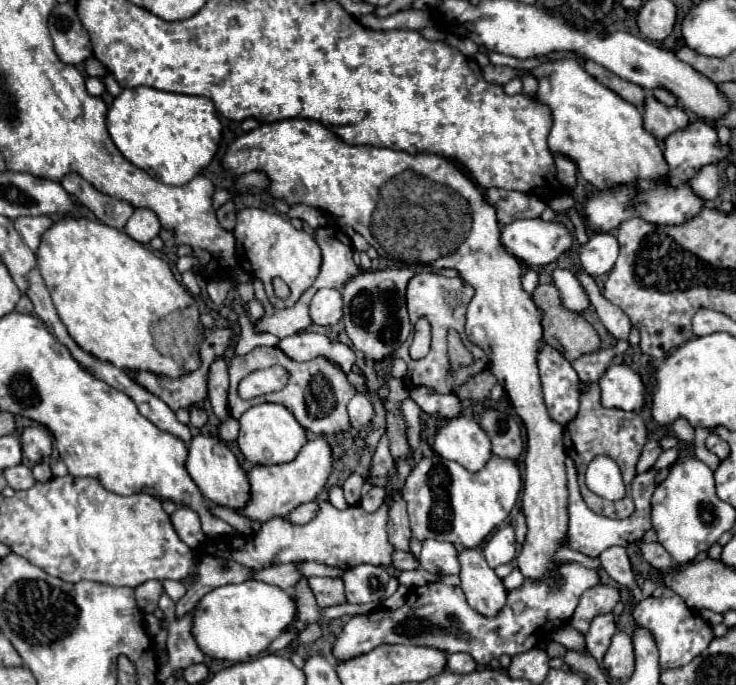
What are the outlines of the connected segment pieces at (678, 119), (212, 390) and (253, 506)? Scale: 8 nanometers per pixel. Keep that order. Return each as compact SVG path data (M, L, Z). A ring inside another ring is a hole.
M648 93L644 105L644 127L658 141L664 141L672 131L680 131L680 127L688 127L688 123L690 119L680 107L666 107Z
M216 357L208 371L208 399L218 419L228 417L228 365L224 357Z
M324 437L306 441L306 445L300 449L298 457L290 463L282 465L256 465L248 473L250 481L250 503L240 511L248 519L256 521L268 521L270 517L288 517L290 511L294 511L298 505L314 501L320 491L324 489L330 473L332 473L332 449Z

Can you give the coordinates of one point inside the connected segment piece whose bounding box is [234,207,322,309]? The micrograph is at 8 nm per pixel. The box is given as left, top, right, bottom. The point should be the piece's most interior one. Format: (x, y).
(273, 247)

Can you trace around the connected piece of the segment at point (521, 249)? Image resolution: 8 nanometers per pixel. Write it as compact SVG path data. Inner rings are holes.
M520 219L500 233L502 247L526 265L548 265L560 253L570 249L572 235L562 223L546 223L542 219Z

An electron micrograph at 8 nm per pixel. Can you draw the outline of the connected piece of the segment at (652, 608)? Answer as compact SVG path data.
M678 595L660 597L660 599L648 597L636 605L632 617L638 627L646 627L652 633L652 637L658 645L658 651L660 651L660 667L662 669L672 669L672 667L690 663L714 639L712 625L708 621L704 621L700 617L700 613L690 611L690 607Z

